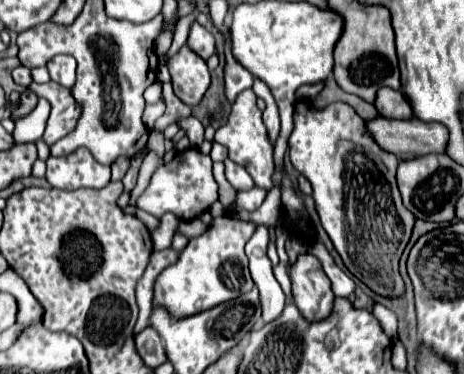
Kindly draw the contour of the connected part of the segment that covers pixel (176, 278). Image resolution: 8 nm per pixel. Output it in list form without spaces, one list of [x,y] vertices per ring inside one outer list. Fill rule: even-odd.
[[[227,213],[213,217],[209,229],[203,235],[191,239],[179,253],[179,259],[159,273],[155,281],[153,305],[163,305],[173,317],[189,317],[251,291],[253,281],[243,249],[253,231],[253,221],[235,219]]]

